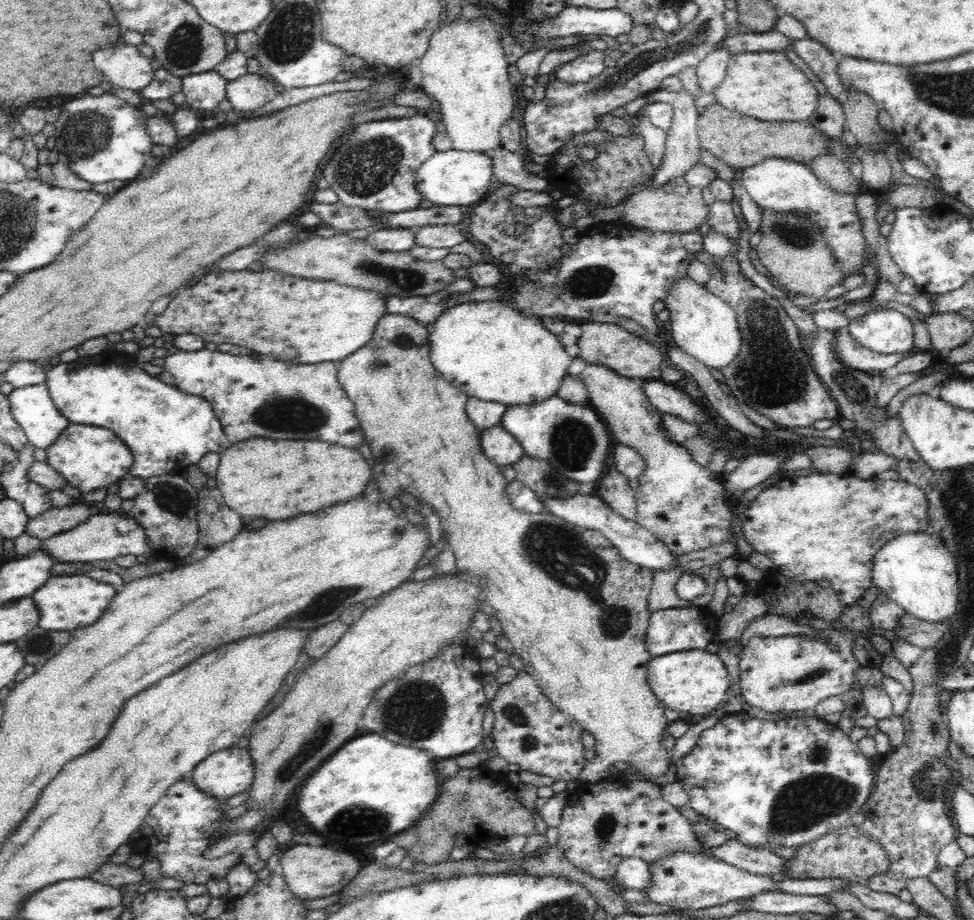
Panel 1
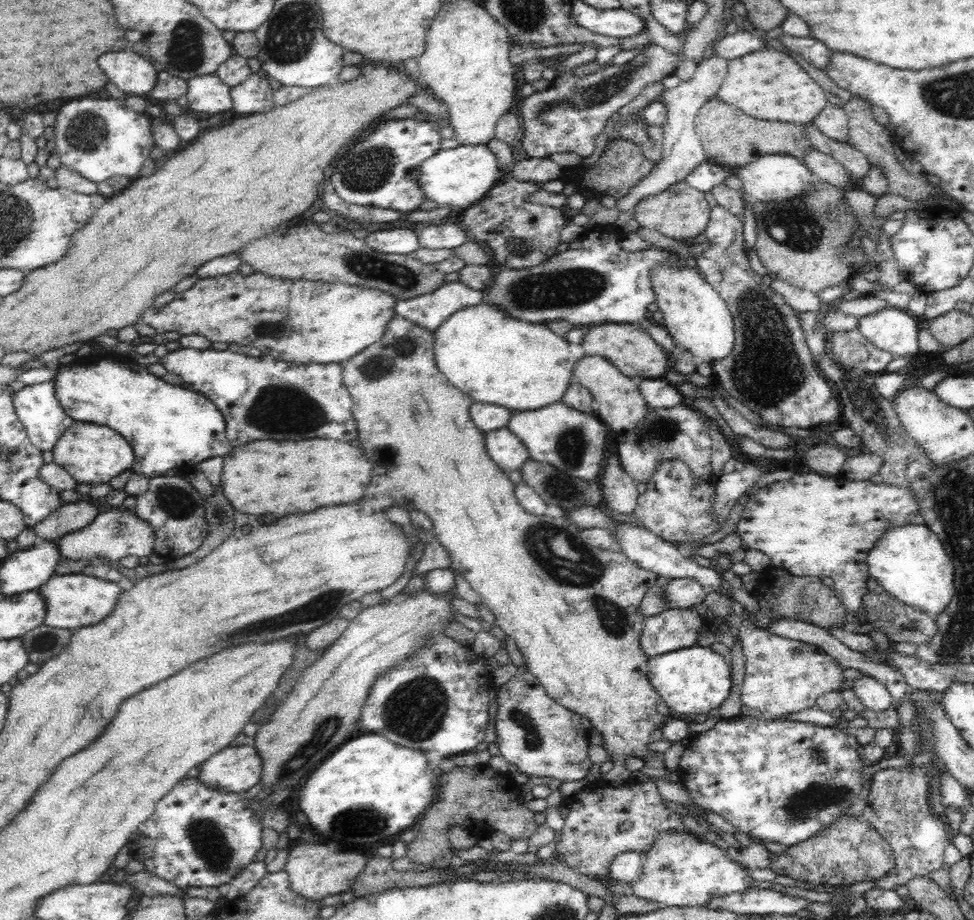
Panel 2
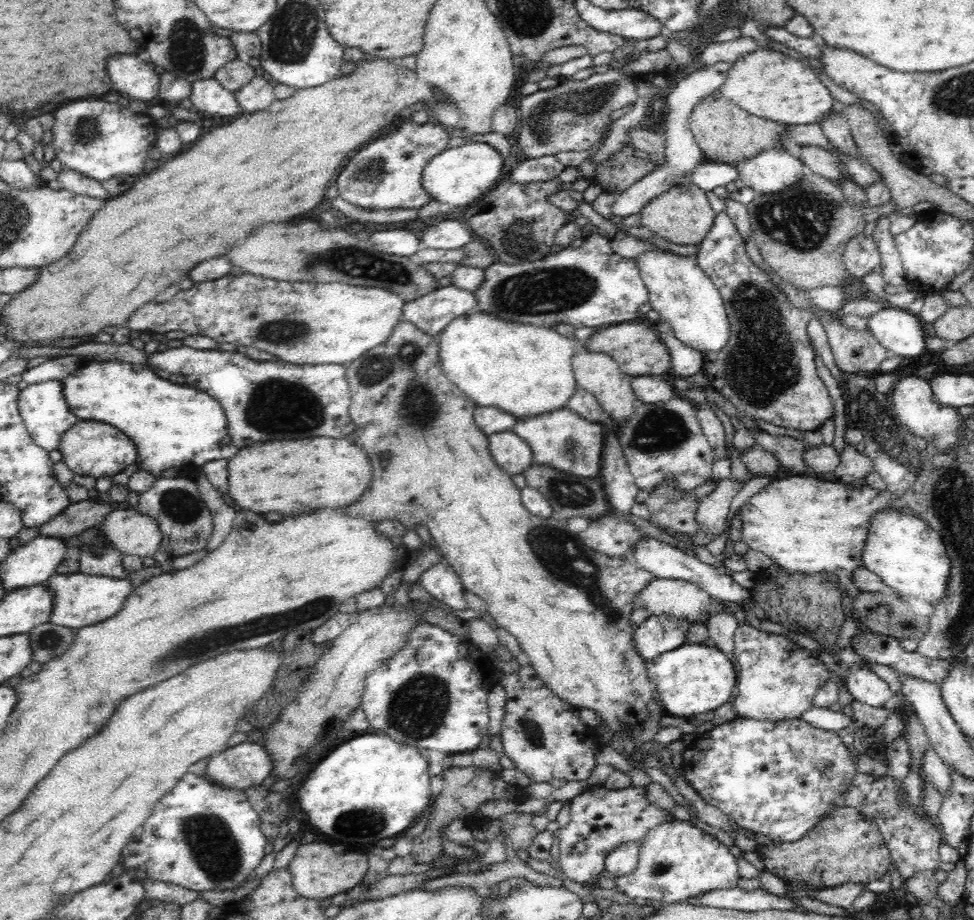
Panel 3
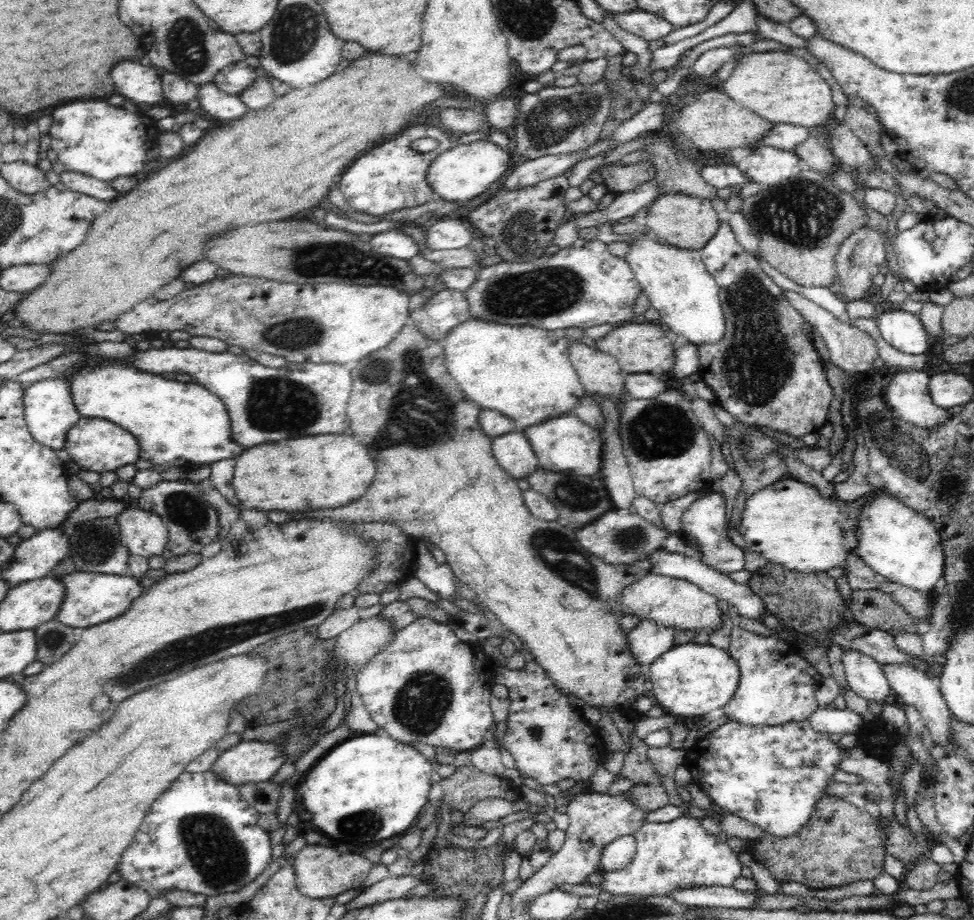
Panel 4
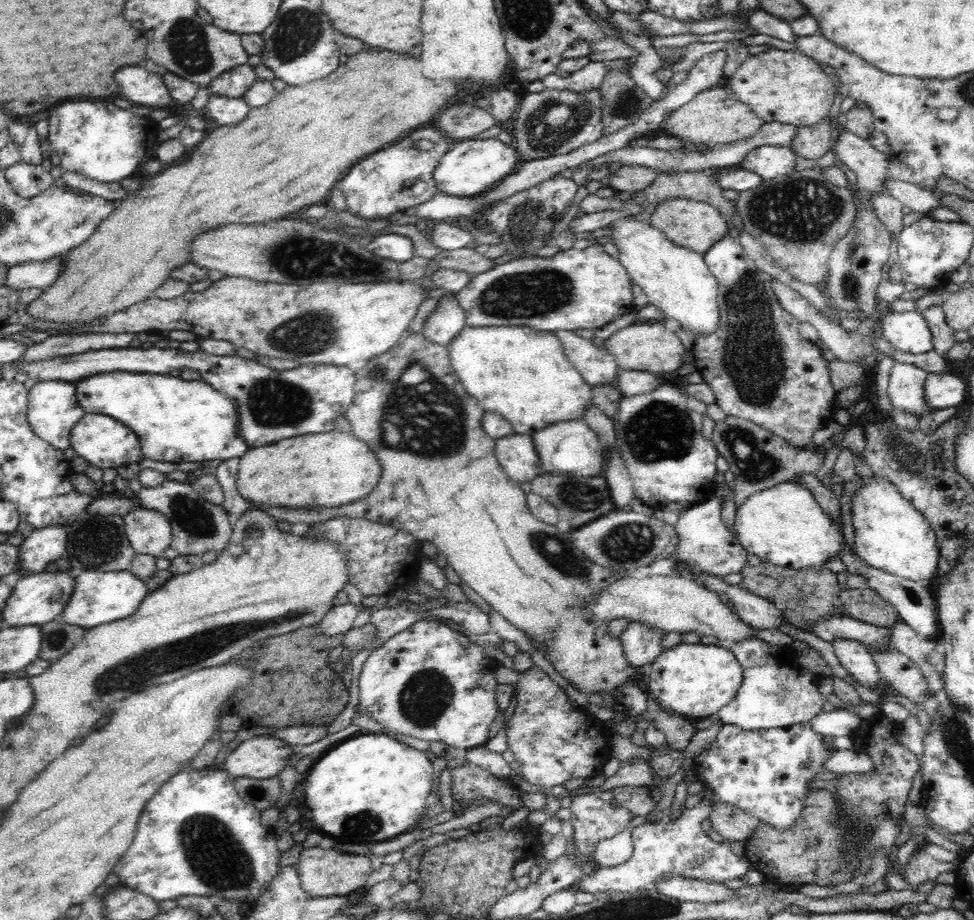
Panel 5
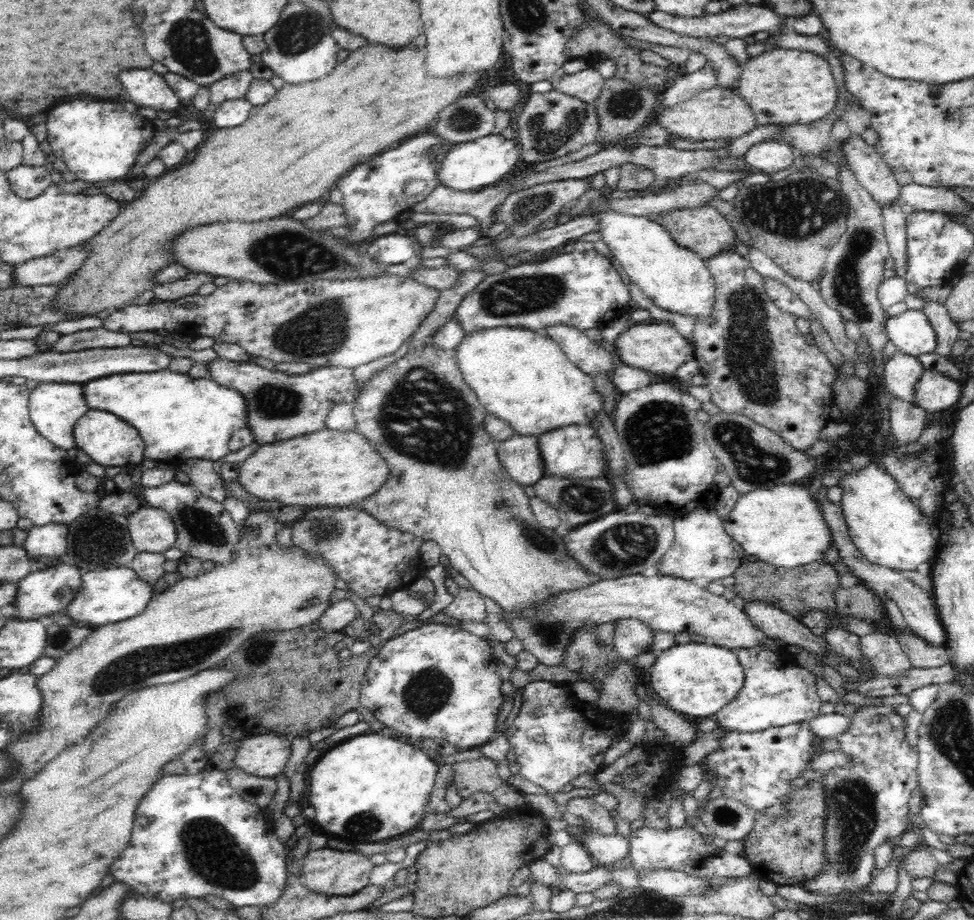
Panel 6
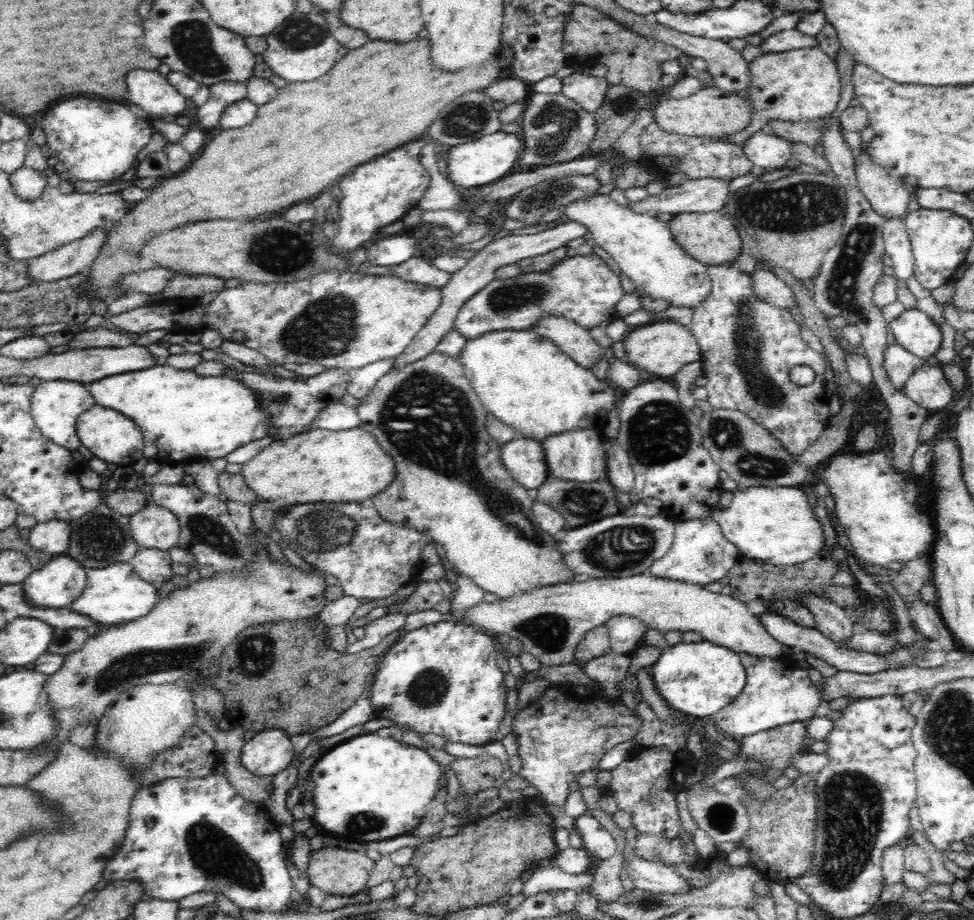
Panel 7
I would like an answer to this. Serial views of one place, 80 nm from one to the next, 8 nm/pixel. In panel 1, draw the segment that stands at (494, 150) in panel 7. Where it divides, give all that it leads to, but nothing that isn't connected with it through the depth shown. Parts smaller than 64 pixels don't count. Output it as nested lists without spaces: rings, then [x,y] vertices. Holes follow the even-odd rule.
[[[450,149],[436,151],[416,171],[416,190],[423,199],[438,206],[465,206],[470,208],[482,201],[490,192],[490,178],[493,175],[493,162],[488,154]]]

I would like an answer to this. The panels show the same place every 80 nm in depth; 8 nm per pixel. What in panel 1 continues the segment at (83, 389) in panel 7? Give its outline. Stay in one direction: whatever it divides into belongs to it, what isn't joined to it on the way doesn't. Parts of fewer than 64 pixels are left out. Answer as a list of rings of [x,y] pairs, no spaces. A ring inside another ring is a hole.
[[[45,382],[14,389],[8,395],[8,403],[12,418],[36,448],[48,448],[71,423],[56,410]]]

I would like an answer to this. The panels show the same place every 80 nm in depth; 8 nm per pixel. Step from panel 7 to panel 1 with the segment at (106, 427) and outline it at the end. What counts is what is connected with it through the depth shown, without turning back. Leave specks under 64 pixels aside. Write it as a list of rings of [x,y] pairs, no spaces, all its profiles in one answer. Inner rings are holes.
[[[70,423],[45,449],[45,463],[64,476],[67,484],[78,488],[82,494],[116,484],[131,473],[133,466],[132,452],[126,448],[126,444],[117,434],[101,426]]]

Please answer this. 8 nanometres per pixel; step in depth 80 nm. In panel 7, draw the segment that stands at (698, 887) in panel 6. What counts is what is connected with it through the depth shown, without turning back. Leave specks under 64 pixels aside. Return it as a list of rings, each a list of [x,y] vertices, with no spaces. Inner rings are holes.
[[[636,856],[624,866],[628,868],[628,875],[639,890],[654,894],[677,894],[693,889],[692,884],[671,866],[646,861]]]

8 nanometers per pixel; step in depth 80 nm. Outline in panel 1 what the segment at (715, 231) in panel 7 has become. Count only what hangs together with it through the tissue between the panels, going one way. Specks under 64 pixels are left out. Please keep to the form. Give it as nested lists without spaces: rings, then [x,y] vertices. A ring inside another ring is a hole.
[[[684,177],[669,180],[653,189],[632,190],[619,206],[621,218],[630,226],[670,233],[685,233],[698,229],[706,222],[709,209],[710,205],[704,201],[701,189],[686,183]]]

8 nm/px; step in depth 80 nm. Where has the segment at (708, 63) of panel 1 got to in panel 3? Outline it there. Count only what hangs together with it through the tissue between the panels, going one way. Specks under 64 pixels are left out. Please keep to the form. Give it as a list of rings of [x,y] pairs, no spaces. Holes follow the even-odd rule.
[[[716,61],[711,65],[703,66],[674,85],[669,86],[668,90],[661,96],[665,98],[666,106],[668,106],[665,123],[666,132],[663,135],[665,139],[665,161],[656,165],[656,168],[651,173],[648,173],[636,184],[633,184],[630,188],[616,196],[616,201],[611,208],[612,215],[622,216],[623,218],[624,216],[641,212],[653,198],[660,196],[670,187],[676,185],[676,182],[683,180],[686,172],[693,171],[704,160],[702,149],[696,142],[692,130],[689,129],[689,118],[694,108],[700,104],[702,98],[710,96],[712,92],[718,92],[724,82],[726,82],[730,67],[731,63],[726,61]]]

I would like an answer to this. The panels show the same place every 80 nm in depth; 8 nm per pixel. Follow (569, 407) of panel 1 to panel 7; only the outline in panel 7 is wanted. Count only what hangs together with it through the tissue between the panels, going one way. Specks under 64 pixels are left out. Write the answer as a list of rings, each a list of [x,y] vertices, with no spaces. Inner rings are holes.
[[[572,429],[545,438],[541,443],[548,473],[551,477],[572,482],[609,481],[607,474],[606,453],[602,449],[604,437],[600,429]]]

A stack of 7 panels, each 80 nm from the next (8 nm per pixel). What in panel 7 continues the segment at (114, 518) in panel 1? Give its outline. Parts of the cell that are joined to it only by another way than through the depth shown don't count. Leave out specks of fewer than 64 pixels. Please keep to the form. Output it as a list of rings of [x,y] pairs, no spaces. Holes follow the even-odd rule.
[[[149,502],[129,517],[132,537],[142,548],[169,551],[177,546],[180,525],[176,515],[167,508]]]

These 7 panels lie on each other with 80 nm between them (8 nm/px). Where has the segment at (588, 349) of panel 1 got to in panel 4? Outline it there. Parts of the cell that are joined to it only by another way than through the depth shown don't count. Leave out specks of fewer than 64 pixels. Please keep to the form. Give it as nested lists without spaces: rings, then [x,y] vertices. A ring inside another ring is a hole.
[[[633,319],[630,322],[618,324],[606,336],[596,339],[596,348],[614,356],[626,375],[649,373],[660,376],[670,372],[676,362],[675,346],[660,329],[658,322],[643,322],[640,319]]]

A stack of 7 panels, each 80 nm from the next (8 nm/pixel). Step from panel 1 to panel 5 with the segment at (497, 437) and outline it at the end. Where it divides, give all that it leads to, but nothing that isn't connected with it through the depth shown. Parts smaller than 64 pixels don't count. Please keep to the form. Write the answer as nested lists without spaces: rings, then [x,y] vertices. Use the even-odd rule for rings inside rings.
[[[511,434],[495,439],[495,456],[508,477],[518,484],[542,474],[540,457],[529,434]]]

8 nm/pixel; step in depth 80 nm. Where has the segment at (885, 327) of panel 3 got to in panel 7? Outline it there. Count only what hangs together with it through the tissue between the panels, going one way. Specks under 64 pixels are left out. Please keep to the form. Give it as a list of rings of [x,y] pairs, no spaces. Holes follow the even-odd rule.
[[[904,309],[888,327],[902,349],[922,360],[935,356],[942,344],[940,327],[923,310]]]

